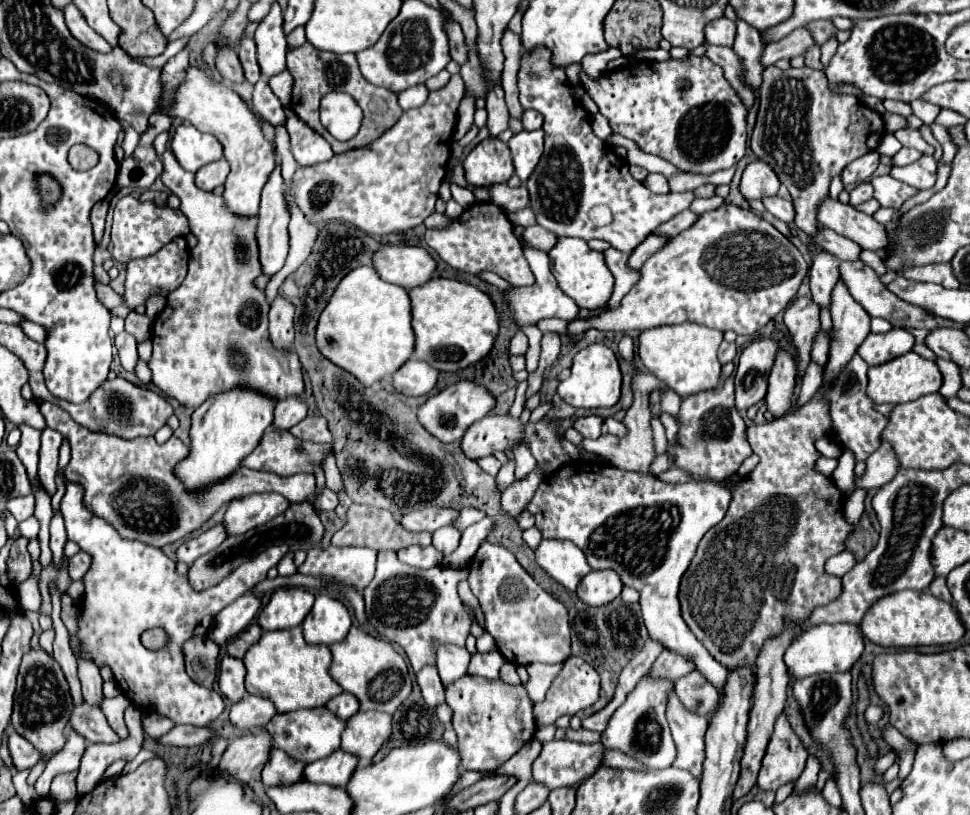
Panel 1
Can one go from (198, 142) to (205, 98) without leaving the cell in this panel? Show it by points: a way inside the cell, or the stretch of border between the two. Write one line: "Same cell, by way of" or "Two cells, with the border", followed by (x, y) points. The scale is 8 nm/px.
Two cells, with the border (184, 123), (194, 125), (198, 131), (209, 133), (216, 137), (222, 144), (223, 158)

